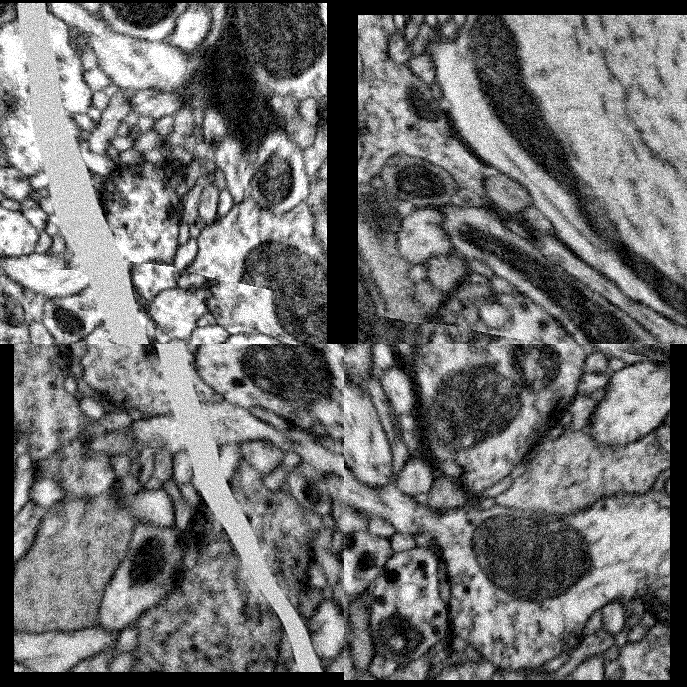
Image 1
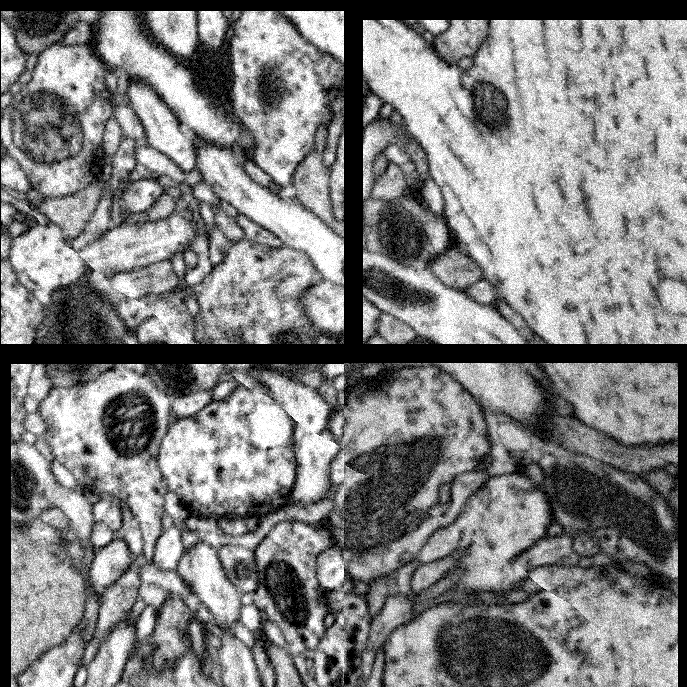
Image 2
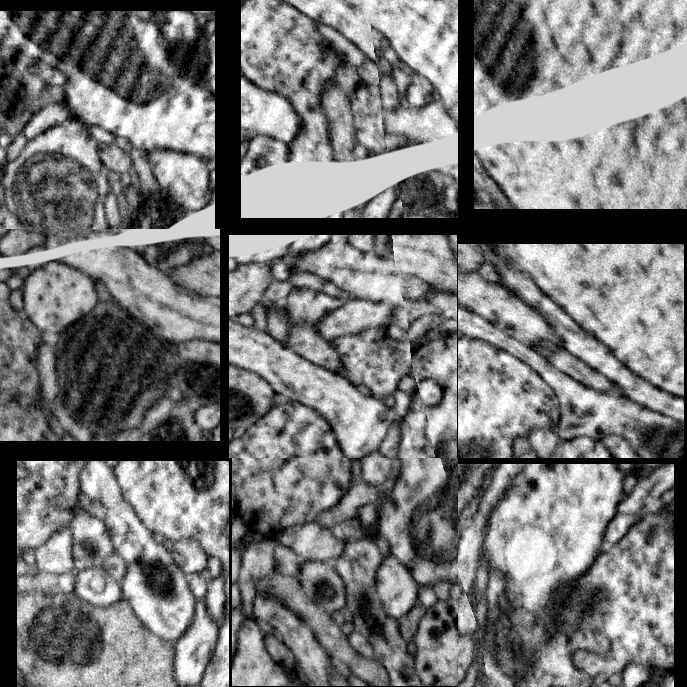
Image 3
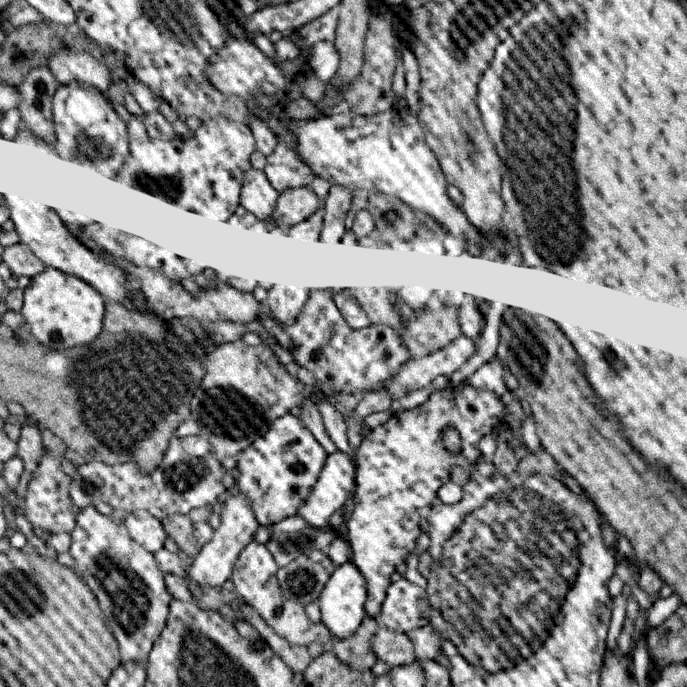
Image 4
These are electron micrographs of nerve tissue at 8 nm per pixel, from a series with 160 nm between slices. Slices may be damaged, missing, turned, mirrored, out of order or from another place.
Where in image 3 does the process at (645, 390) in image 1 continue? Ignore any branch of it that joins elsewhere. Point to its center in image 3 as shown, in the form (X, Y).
(552, 526)

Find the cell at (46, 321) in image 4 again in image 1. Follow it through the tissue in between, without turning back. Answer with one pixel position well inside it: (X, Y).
(5, 233)

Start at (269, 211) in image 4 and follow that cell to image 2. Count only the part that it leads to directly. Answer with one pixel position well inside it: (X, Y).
(164, 128)

